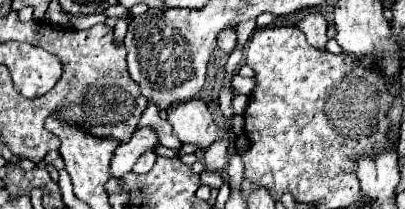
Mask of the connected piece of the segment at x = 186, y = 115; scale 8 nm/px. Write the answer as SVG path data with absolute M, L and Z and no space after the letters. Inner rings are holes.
M197 98L189 102L181 102L175 108L169 108L167 120L171 122L173 132L179 136L183 144L195 142L199 150L209 148L213 142L227 136L227 132L221 132L215 126L207 104Z

